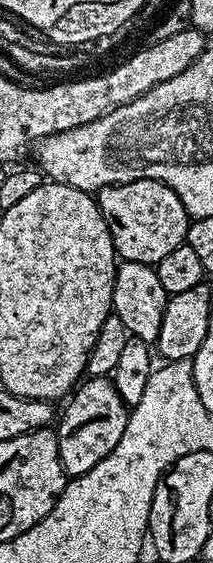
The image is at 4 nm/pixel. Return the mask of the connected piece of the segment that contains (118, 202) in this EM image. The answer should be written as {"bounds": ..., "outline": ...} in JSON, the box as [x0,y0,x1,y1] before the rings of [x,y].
{"bounds":[95,180,191,266],"outline":[[[136,180],[112,184],[98,190],[95,199],[107,222],[113,248],[121,260],[156,266],[165,255],[175,250],[175,246],[185,243],[191,218],[183,202],[179,202],[179,194],[175,194],[175,190],[163,182]]]}

